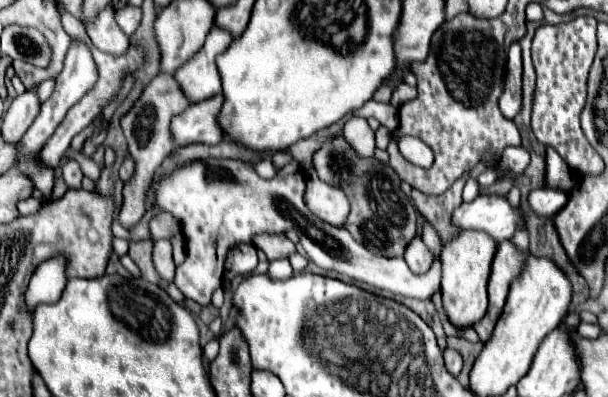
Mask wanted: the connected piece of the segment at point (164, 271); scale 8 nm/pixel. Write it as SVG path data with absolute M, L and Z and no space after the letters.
M158 240L154 242L154 266L158 274L166 280L174 280L174 260L172 260L172 244L169 240Z

